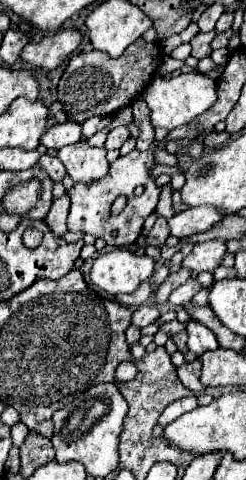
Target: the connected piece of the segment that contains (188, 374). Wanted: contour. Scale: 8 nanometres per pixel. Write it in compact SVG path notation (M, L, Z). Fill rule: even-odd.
M199 358L195 362L191 362L191 364L185 362L183 366L179 366L177 376L179 376L181 384L185 388L189 388L191 392L203 392L205 390L205 386L199 380L199 376L201 376L201 360Z

